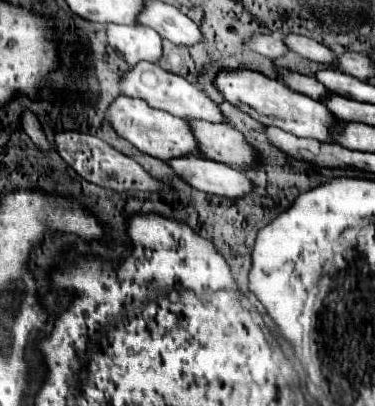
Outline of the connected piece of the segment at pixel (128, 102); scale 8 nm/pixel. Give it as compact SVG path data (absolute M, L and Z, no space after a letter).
M127 96L115 98L113 104L107 108L105 118L115 128L115 132L121 138L129 140L139 152L149 154L149 156L159 158L159 160L177 158L177 156L189 154L197 148L197 140L191 134L191 128L185 120L181 120L165 110L151 108L145 100L139 100L139 98L127 98Z

